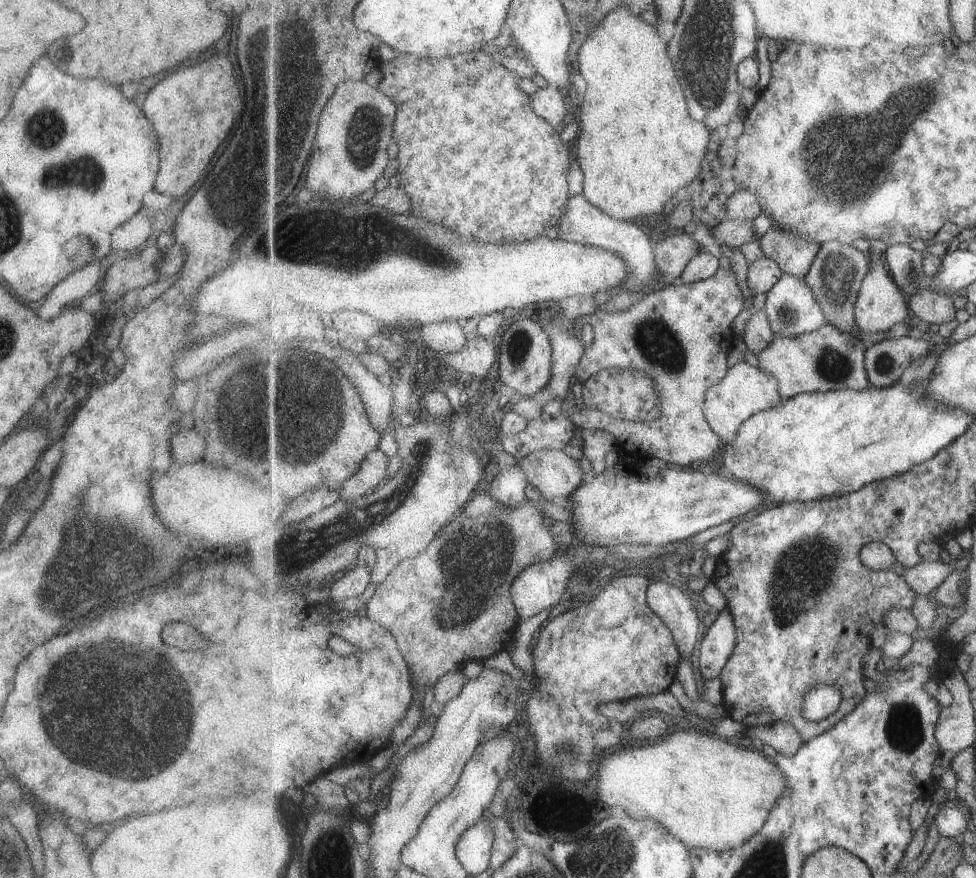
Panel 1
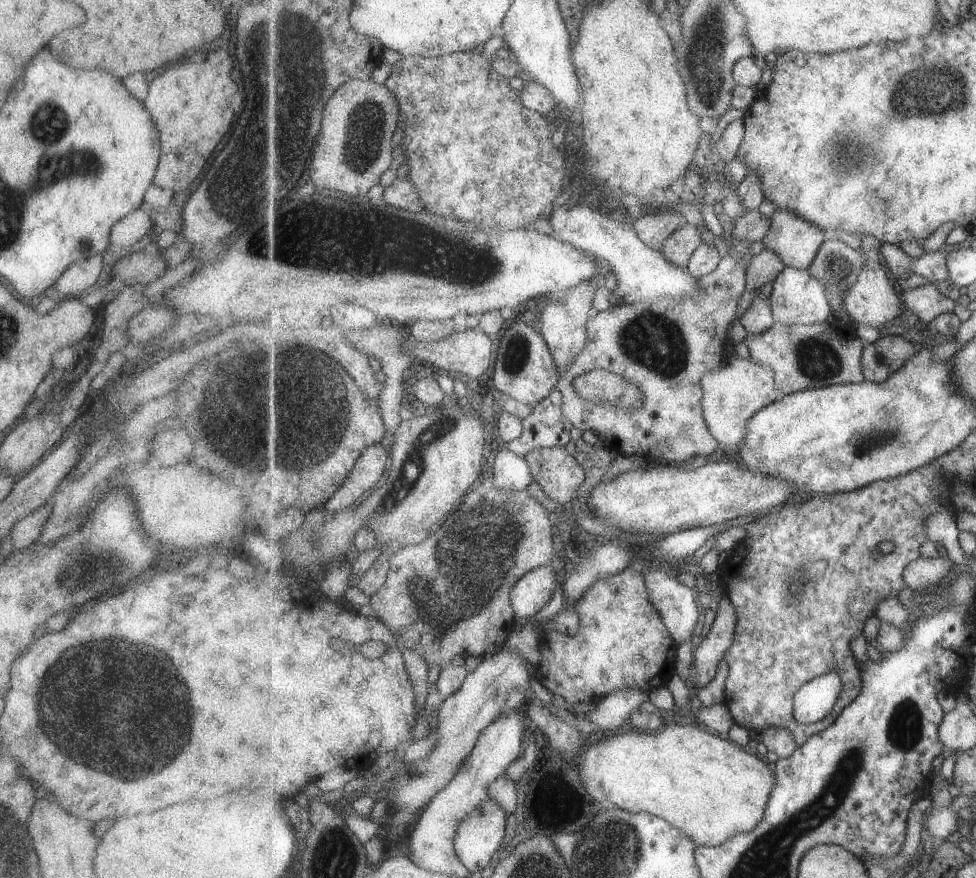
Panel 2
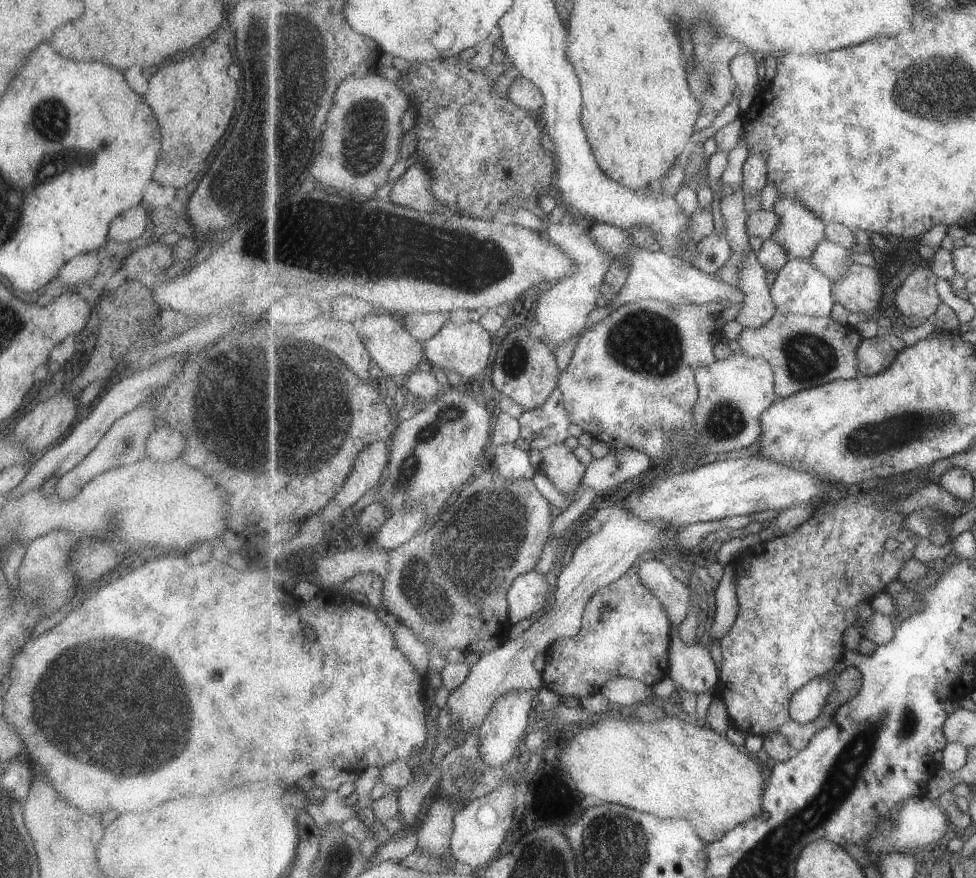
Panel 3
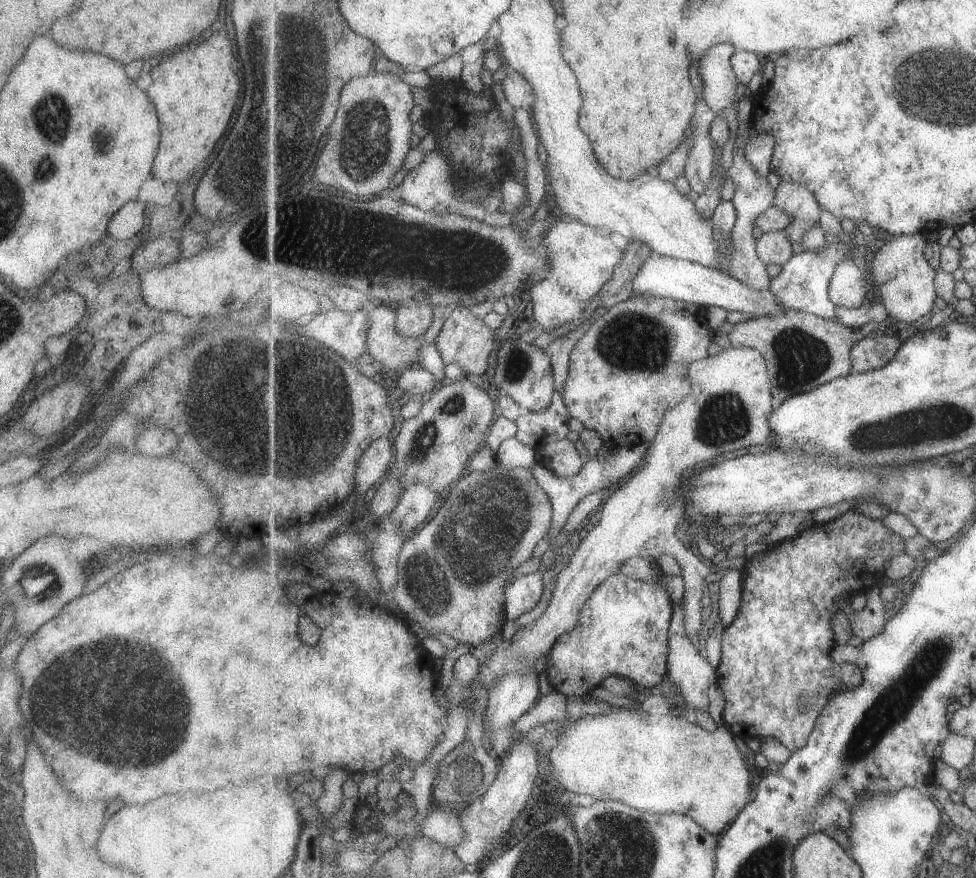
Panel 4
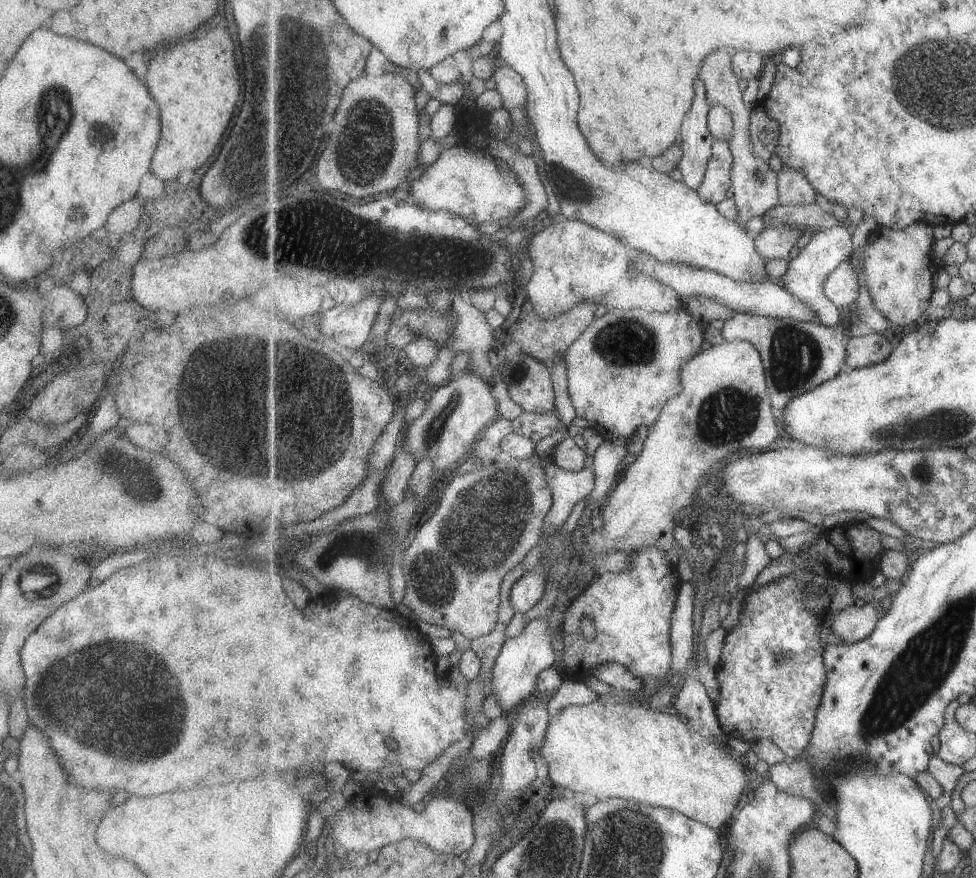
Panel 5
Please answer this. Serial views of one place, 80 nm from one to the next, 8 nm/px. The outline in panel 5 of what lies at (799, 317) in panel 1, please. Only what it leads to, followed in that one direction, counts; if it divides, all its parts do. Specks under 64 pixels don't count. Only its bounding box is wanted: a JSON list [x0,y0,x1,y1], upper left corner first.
[777,222,853,326]

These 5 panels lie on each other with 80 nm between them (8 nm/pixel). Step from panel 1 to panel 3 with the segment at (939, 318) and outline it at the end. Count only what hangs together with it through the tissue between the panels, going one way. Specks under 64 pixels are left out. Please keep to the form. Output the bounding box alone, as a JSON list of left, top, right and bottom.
[895,264,944,322]

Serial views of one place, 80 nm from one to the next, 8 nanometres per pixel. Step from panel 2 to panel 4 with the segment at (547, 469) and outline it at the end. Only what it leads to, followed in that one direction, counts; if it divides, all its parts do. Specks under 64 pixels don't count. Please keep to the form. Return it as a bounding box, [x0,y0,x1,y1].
[536,437,586,477]

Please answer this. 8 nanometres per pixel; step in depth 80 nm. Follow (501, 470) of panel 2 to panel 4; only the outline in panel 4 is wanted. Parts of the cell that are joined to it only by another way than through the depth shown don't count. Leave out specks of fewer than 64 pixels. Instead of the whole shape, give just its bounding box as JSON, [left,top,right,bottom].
[496,436,538,471]

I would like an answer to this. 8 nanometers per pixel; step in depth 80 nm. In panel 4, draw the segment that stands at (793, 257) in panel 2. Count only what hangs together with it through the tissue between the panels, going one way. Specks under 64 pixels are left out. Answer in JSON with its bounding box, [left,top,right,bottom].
[774,181,821,255]

